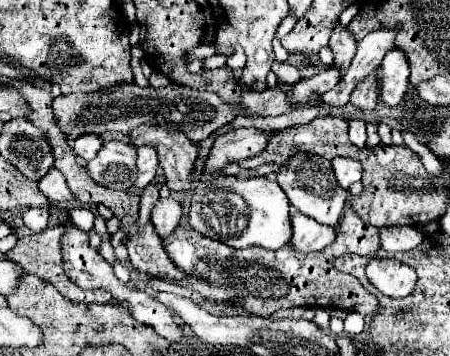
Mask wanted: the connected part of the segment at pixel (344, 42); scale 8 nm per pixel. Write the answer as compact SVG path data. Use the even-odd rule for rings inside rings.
M337 25L333 35L331 35L331 39L329 39L329 45L331 45L333 53L335 53L335 67L343 75L349 69L349 65L351 65L351 61L355 57L357 41L345 31L345 27Z

